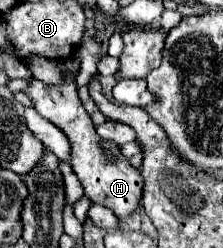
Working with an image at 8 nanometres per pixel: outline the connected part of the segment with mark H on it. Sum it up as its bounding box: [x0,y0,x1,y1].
[26,57,144,219]

